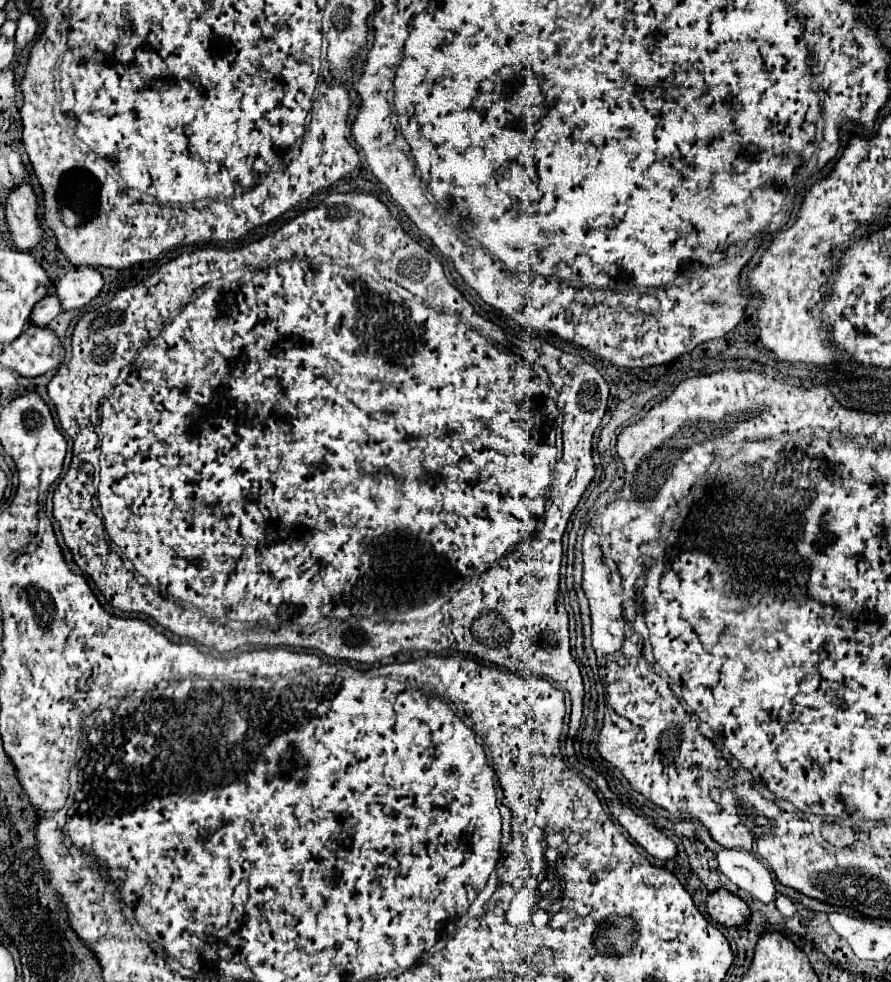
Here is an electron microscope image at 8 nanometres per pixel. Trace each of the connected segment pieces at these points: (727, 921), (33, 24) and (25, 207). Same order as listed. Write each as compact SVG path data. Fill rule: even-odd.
M718 889L708 897L708 913L722 927L742 927L750 921L750 907L738 895Z
M24 13L20 19L18 19L18 29L16 29L16 45L22 49L26 47L34 35L38 31L38 21L32 13Z
M20 183L10 189L4 205L4 223L16 249L32 249L42 239L44 231L38 227L36 209L36 195L28 183Z

